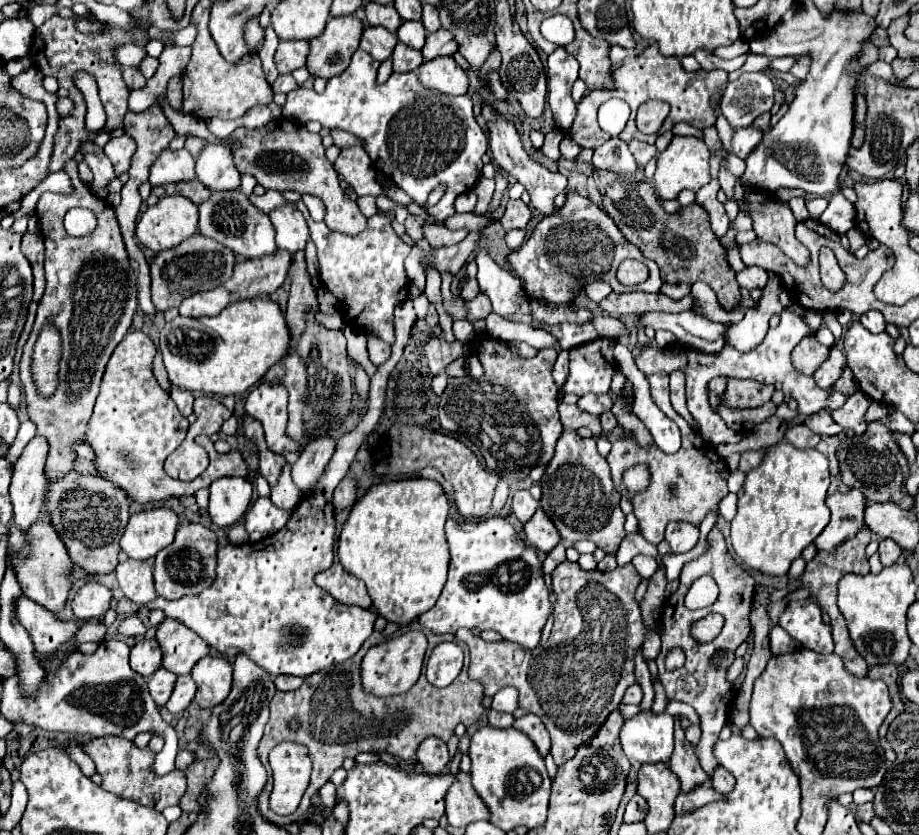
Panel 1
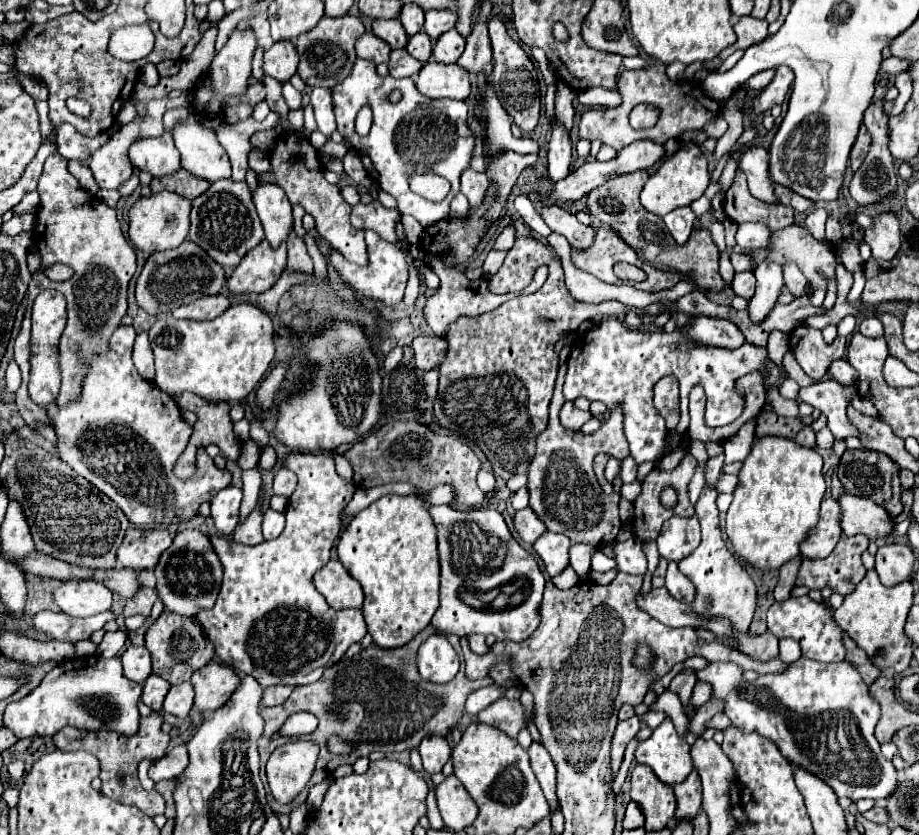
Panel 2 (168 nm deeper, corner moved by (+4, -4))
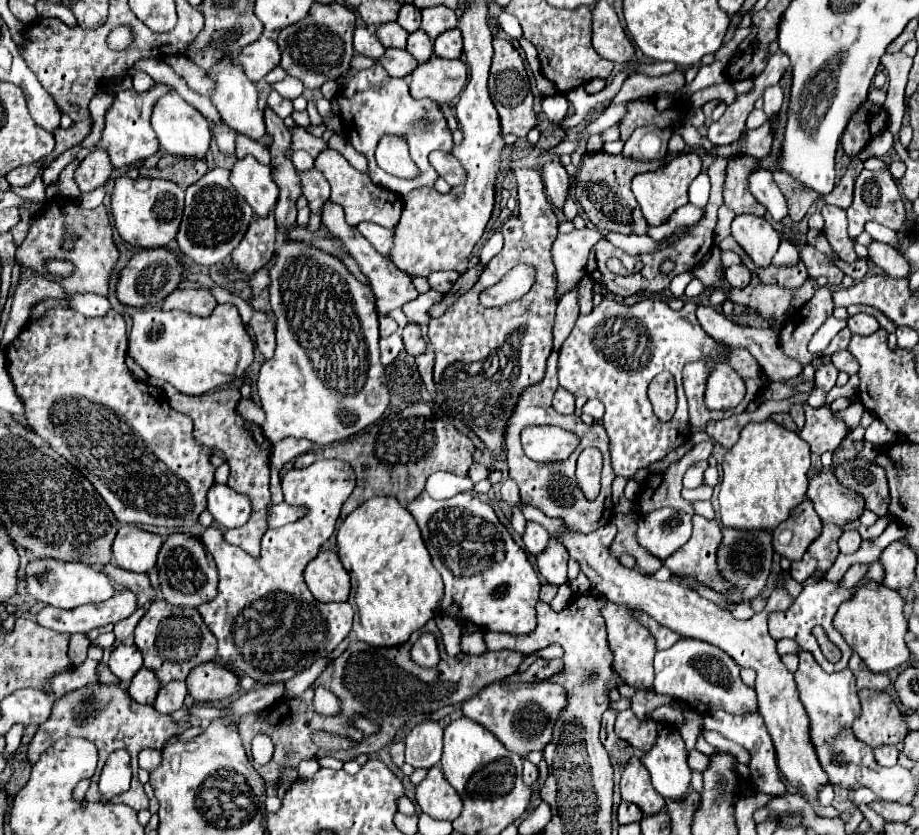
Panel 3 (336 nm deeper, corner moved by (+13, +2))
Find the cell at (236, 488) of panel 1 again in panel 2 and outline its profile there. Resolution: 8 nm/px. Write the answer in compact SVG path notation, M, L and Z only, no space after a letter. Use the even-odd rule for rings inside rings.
M236 486L222 488L212 500L210 500L210 518L214 520L214 526L220 534L230 536L238 524L238 508L242 502L242 490Z

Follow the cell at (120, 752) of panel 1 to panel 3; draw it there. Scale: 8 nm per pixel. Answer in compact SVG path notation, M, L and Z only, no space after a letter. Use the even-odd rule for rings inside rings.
M89 684L85 688L67 692L65 696L57 698L53 702L53 712L49 716L47 722L43 722L37 730L37 734L33 736L29 750L27 750L27 760L37 762L39 756L59 738L63 736L81 736L91 740L97 750L99 750L99 766L95 776L91 778L91 786L85 794L85 800L89 802L103 802L97 790L97 782L99 782L99 772L107 760L107 756L119 748L127 748L131 752L131 766L133 766L133 780L131 780L131 788L125 794L119 794L115 798L111 798L113 804L127 804L131 806L135 812L139 810L147 810L149 808L149 800L143 792L143 786L137 778L137 754L143 748L155 748L161 750L173 736L177 736L179 732L179 724L171 718L171 716L163 716L159 712L155 712L153 706L143 706L137 704L135 700L131 700L131 696L127 694L127 688L121 684Z

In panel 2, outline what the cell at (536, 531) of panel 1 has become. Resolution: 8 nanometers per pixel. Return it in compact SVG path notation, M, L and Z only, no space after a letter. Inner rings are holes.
M546 530L534 542L534 550L542 558L542 562L546 566L546 572L552 578L568 566L568 548L570 548L568 538L564 538L564 534L554 534L550 530Z

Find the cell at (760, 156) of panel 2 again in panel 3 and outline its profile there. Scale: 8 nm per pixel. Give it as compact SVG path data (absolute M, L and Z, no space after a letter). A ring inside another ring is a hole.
M759 168L749 176L749 188L753 192L753 196L767 208L767 212L771 214L771 218L775 222L781 222L787 216L787 202L781 194L781 190L777 188L777 184L773 182L773 176L769 170Z

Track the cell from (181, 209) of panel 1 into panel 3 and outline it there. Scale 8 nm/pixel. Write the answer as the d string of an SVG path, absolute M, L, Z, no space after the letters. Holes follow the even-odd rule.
M119 176L111 192L111 214L119 236L137 248L161 248L167 246L181 224L185 188L169 180L145 180L145 188L139 186L141 180L131 180L129 176Z

